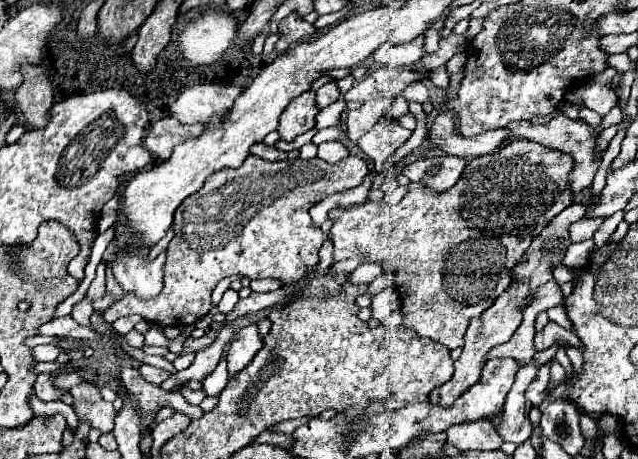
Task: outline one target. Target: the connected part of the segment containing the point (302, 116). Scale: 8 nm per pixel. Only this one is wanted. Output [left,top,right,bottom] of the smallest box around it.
[277,92,319,142]

